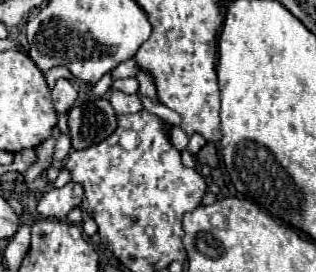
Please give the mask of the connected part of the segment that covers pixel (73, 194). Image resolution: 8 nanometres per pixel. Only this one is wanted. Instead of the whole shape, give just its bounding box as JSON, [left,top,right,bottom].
[38,181,82,219]

